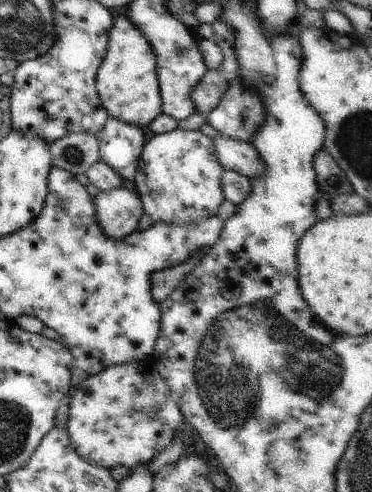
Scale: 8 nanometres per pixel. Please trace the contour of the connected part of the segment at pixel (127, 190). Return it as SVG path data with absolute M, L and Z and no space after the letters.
M126 183L109 192L100 192L94 200L96 220L112 240L128 238L138 229L138 222L145 214L136 190Z

